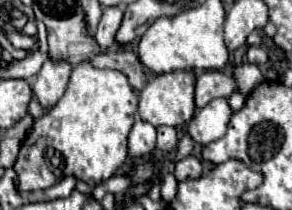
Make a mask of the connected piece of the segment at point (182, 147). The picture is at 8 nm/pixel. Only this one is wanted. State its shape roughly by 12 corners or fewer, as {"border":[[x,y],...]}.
{"border":[[185,133],[177,145],[177,159],[191,155],[193,139]]}

